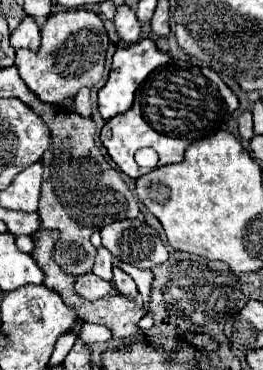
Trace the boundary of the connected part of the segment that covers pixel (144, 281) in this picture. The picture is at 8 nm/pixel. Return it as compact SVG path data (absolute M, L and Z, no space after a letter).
M115 262L115 266L121 268L123 272L127 272L135 280L135 284L139 288L139 294L143 296L143 302L145 302L145 308L147 308L147 300L149 300L149 292L151 292L151 282L153 282L153 272L151 270L139 270L139 268L129 266L125 262Z

